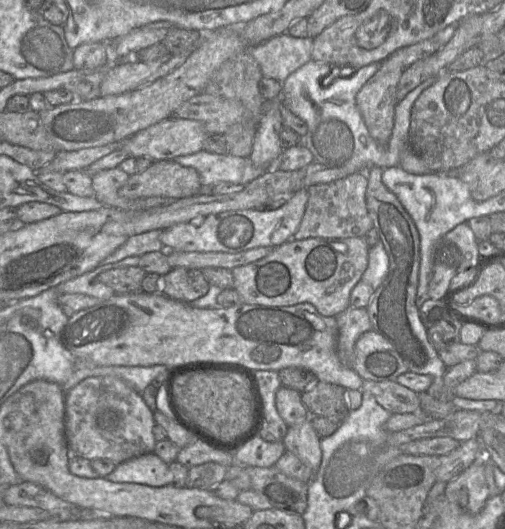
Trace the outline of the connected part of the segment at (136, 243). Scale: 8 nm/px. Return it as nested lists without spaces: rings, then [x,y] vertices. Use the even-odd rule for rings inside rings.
[[[152,230],[130,236],[121,247],[106,257],[101,264],[116,263],[127,257],[140,257],[148,252],[165,250],[160,240],[162,231],[163,230]]]

